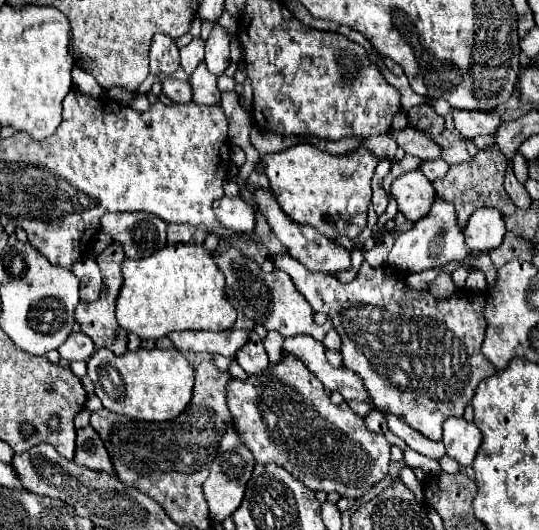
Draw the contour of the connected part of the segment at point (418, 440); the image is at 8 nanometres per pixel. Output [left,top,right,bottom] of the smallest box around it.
[387,414,445,460]

